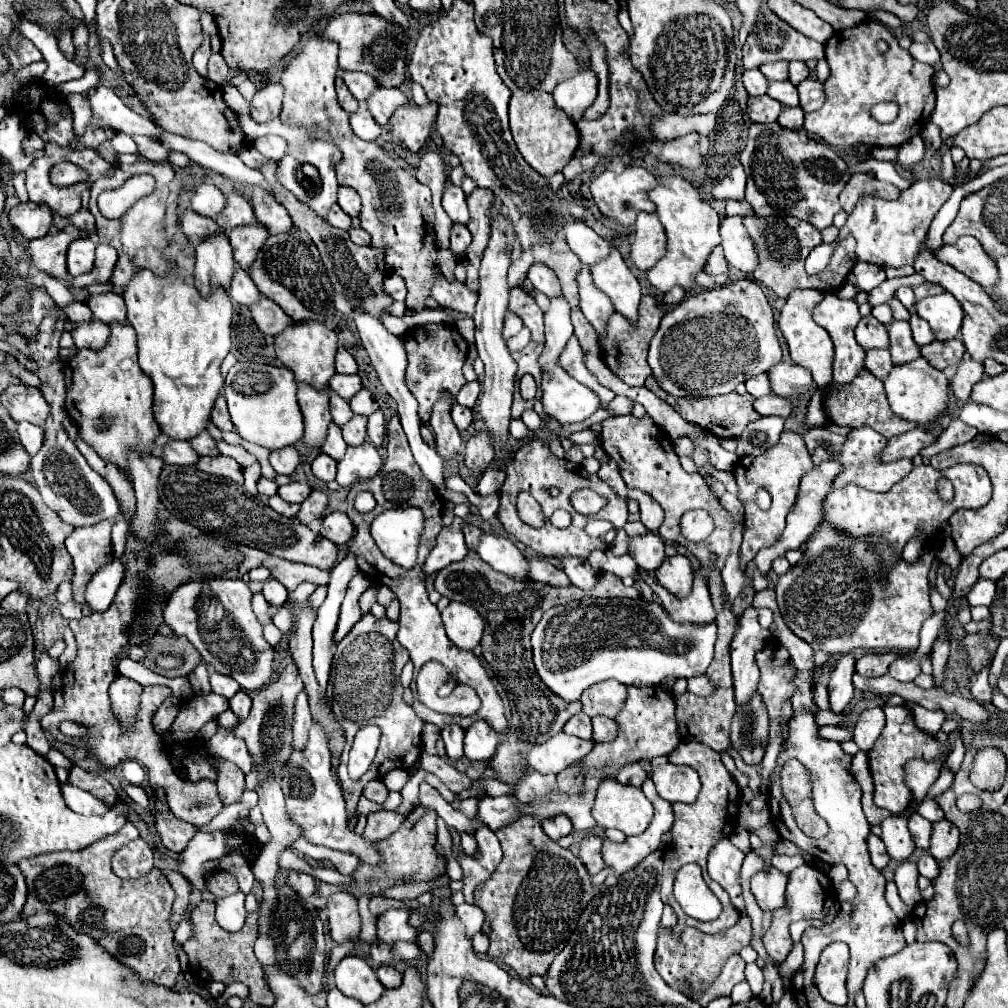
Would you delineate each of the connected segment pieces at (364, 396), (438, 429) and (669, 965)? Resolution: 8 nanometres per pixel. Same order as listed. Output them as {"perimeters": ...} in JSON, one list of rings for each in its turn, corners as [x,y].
{"perimeters":[[[[365,388],[359,394],[355,394],[349,400],[349,404],[351,404],[353,412],[355,414],[361,414],[361,416],[369,416],[369,414],[373,414],[379,408],[377,402],[375,402],[375,398],[373,398],[373,394],[369,390],[365,390]]],[[[443,392],[429,420],[435,440],[437,440],[435,450],[443,460],[451,460],[457,452],[461,452],[461,434],[451,420],[451,406],[453,406],[453,396],[447,396],[447,392]]],[[[741,916],[741,920],[727,930],[721,930],[717,934],[705,934],[697,928],[685,928],[681,938],[675,940],[672,930],[663,930],[659,932],[657,939],[657,947],[654,957],[654,965],[657,972],[661,974],[661,978],[671,986],[671,988],[679,988],[679,980],[687,978],[691,980],[693,988],[697,990],[701,984],[707,984],[711,980],[715,980],[725,964],[725,960],[731,954],[739,954],[741,948],[749,946],[753,938],[753,930],[751,930],[751,920],[747,916]]]]}

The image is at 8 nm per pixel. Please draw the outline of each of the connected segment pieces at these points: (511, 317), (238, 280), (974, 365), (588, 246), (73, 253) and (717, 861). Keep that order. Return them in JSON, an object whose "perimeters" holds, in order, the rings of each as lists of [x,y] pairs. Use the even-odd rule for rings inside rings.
{"perimeters":[[[[507,312],[505,324],[503,324],[503,338],[505,338],[505,340],[513,338],[521,328],[523,328],[523,322],[521,322],[513,312]]],[[[237,266],[233,280],[229,284],[229,296],[233,302],[237,302],[241,306],[251,306],[261,298],[261,292],[255,288],[255,284],[251,284],[249,274]]],[[[963,360],[959,366],[957,366],[957,372],[951,380],[951,390],[955,392],[957,400],[961,402],[967,402],[969,396],[971,396],[971,390],[973,386],[983,378],[983,364],[981,362],[975,362],[975,360]]],[[[571,220],[563,224],[567,246],[581,258],[583,264],[593,266],[599,258],[605,258],[611,250],[609,242],[605,242],[601,236],[597,236],[587,224],[581,220]]],[[[93,238],[71,242],[71,248],[67,250],[67,270],[71,276],[79,276],[93,270],[95,248],[97,248],[97,240]]],[[[721,838],[709,852],[709,876],[719,882],[725,892],[731,896],[731,902],[737,910],[741,910],[745,906],[743,902],[743,894],[741,894],[741,886],[739,886],[739,870],[743,864],[745,854],[731,844],[729,838]]]]}

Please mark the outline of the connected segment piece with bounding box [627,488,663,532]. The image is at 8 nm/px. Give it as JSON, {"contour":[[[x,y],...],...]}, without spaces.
{"contour":[[[629,488],[627,496],[639,502],[641,522],[645,524],[645,528],[651,530],[651,532],[657,532],[659,526],[663,524],[663,508],[661,508],[655,500],[651,500],[651,496],[647,496],[645,492],[639,492],[639,490],[635,490],[635,488],[633,488],[633,490]]]}

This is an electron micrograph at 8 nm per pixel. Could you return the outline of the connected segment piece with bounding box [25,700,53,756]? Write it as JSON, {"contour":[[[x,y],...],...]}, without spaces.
{"contour":[[[37,700],[37,704],[35,704],[35,708],[33,708],[33,712],[29,714],[29,720],[27,720],[27,724],[25,724],[25,734],[27,734],[27,746],[31,746],[37,754],[41,754],[41,756],[47,756],[47,752],[49,752],[49,742],[47,742],[47,738],[45,738],[45,732],[43,732],[43,728],[41,728],[41,724],[39,724],[39,716],[43,716],[45,712],[49,712],[53,706],[47,706],[47,708],[43,708],[43,706],[39,706],[39,700]]]}

